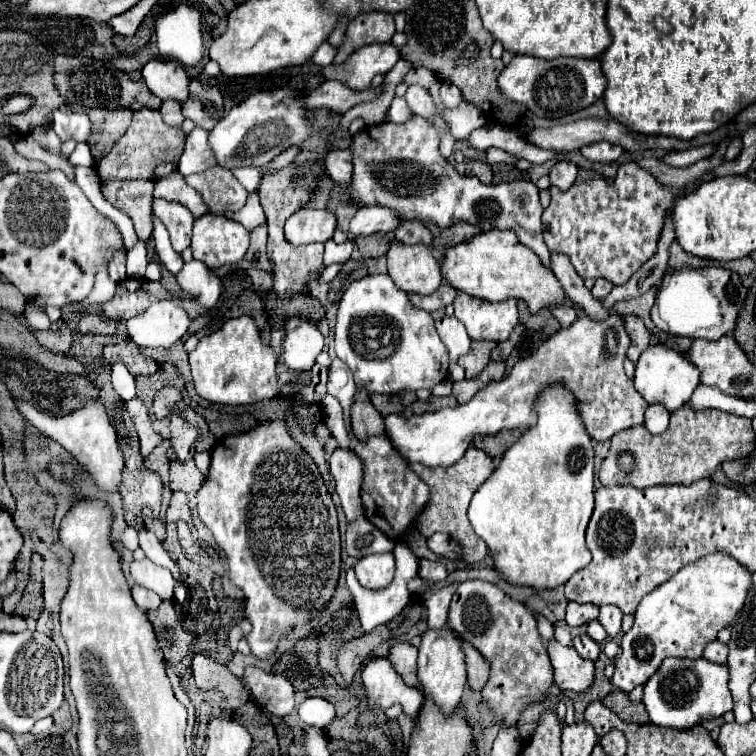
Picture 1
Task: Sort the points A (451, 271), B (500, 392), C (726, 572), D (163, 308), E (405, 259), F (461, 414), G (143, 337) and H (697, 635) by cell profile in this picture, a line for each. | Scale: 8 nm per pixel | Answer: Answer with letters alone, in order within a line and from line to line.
A
B F
C H
D G
E

